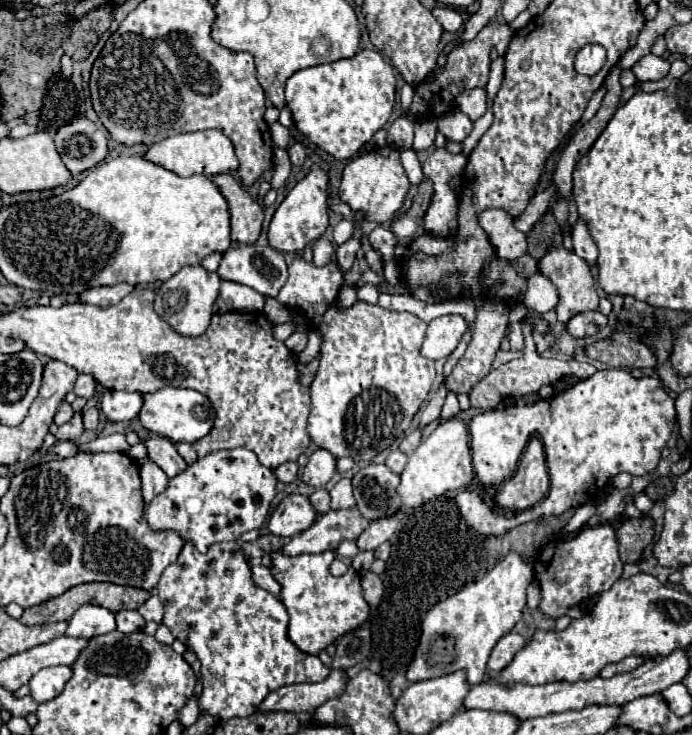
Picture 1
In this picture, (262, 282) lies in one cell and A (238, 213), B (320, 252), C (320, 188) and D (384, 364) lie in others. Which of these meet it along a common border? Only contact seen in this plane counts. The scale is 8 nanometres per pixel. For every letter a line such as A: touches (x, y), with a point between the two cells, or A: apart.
A: touches (244, 243)
B: apart
C: touches (277, 249)
D: touches (285, 281)

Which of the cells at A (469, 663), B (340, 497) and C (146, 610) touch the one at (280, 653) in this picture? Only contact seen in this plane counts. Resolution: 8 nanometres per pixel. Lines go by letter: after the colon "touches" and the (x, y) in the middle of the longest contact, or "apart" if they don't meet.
A: apart
B: apart
C: touches (161, 604)

